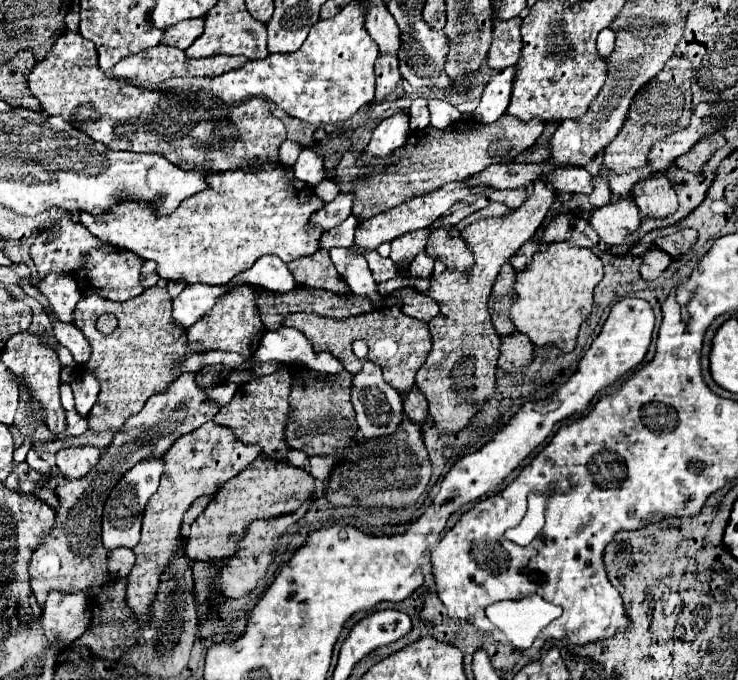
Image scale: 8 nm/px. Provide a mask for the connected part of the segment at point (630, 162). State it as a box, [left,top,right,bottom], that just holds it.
[603,56,693,174]

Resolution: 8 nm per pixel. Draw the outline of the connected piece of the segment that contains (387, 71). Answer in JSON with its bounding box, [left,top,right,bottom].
[375,56,401,100]

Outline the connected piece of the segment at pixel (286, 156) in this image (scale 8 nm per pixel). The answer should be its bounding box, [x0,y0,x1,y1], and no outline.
[279,139,304,166]

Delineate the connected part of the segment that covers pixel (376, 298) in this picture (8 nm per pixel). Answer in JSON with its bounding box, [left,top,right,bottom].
[329,248,381,304]

